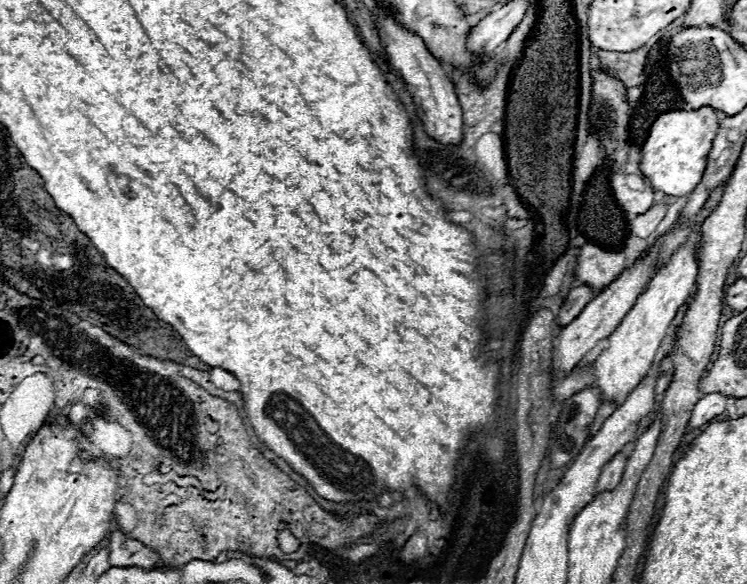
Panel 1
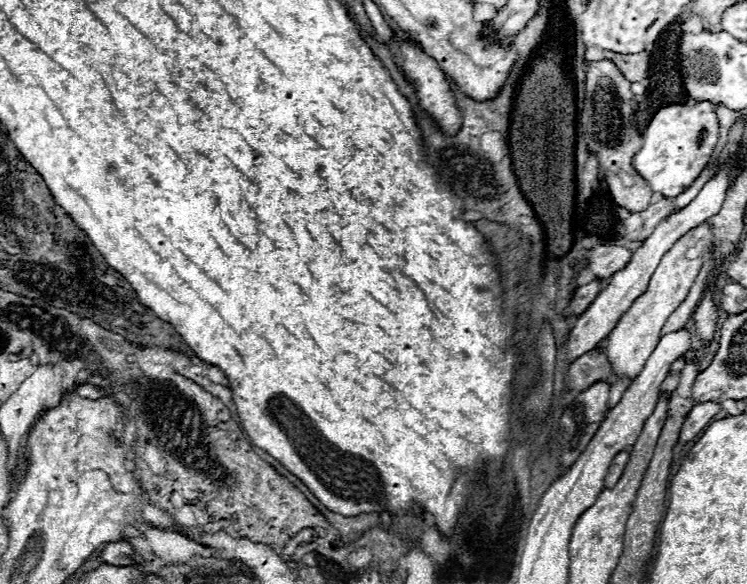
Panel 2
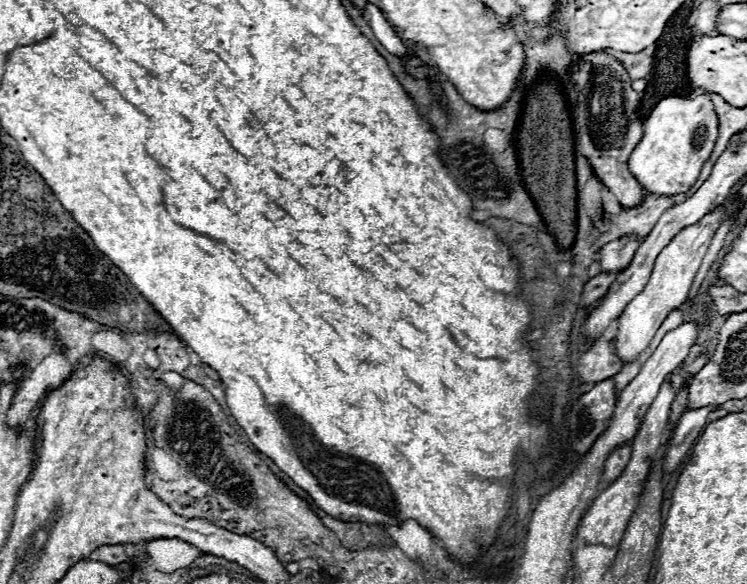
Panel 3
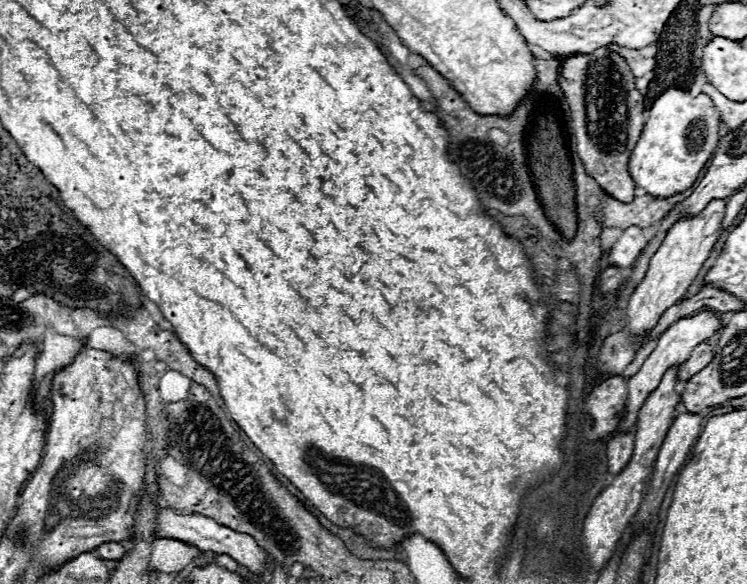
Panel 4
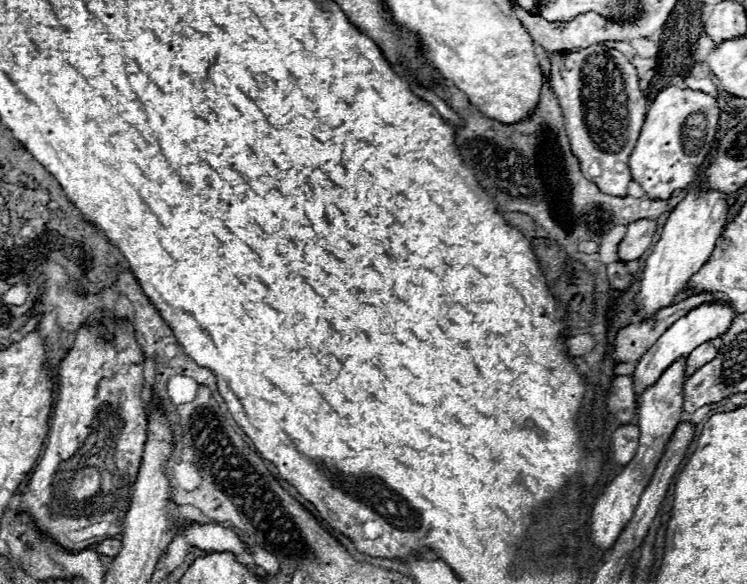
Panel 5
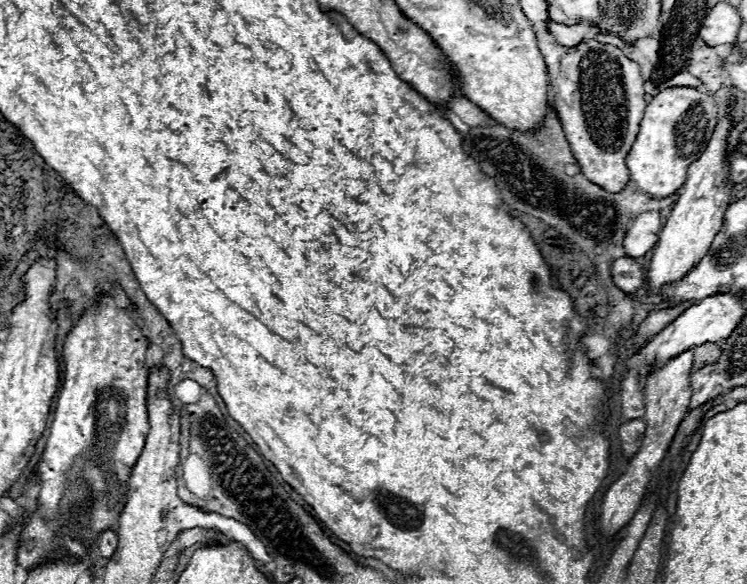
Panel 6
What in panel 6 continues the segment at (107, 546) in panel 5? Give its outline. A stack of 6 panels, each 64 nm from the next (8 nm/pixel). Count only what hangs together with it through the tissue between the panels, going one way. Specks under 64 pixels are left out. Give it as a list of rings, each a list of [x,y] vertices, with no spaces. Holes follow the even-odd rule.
[[[112,530],[104,532],[104,534],[98,538],[98,550],[100,550],[100,554],[102,554],[104,558],[110,558],[110,556],[116,552],[116,546],[118,546],[118,536],[116,536],[116,532],[112,532]]]

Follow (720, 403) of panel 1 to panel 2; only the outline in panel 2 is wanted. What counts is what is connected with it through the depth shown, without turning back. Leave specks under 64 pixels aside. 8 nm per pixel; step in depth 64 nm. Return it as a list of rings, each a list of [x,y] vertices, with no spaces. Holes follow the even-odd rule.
[[[700,402],[696,404],[690,414],[684,420],[682,432],[680,432],[680,444],[690,442],[702,428],[706,428],[712,420],[712,416],[716,416],[720,412],[720,404],[718,402]]]

